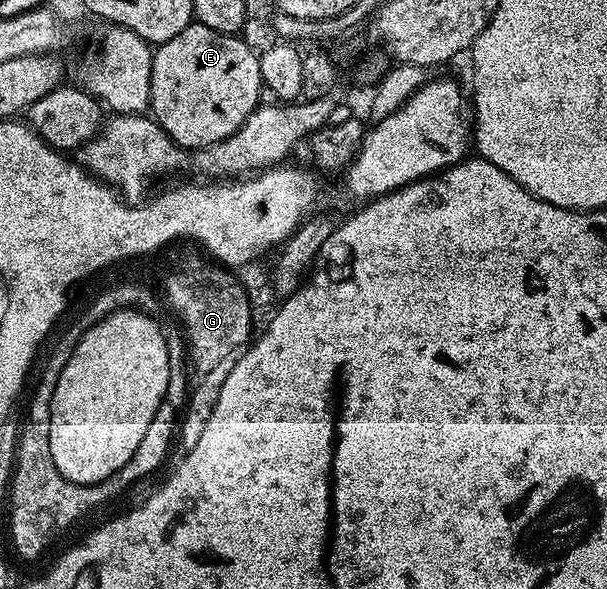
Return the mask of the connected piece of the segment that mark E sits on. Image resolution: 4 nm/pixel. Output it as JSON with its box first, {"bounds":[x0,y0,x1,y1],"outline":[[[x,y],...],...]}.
{"bounds":[150,21,264,149],"outline":[[[194,21],[177,37],[155,48],[150,69],[150,115],[179,147],[199,149],[214,145],[230,137],[242,126],[246,117],[261,106],[264,82],[260,76],[259,54],[242,40],[241,36],[218,33]]]}

